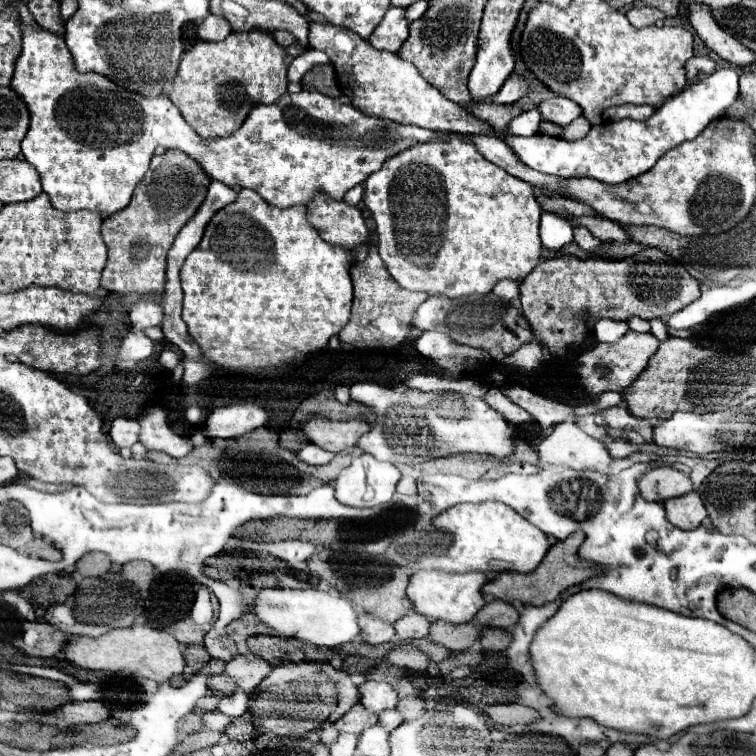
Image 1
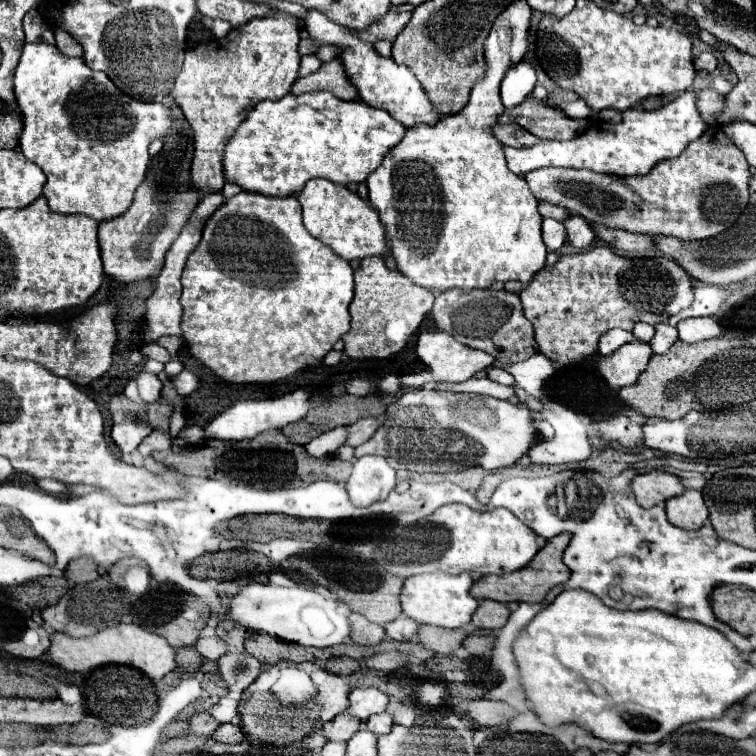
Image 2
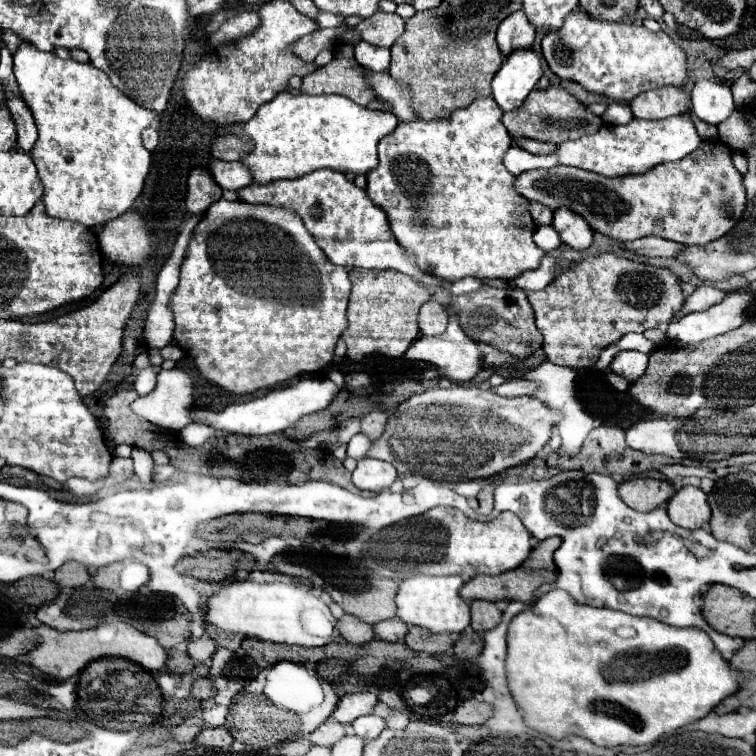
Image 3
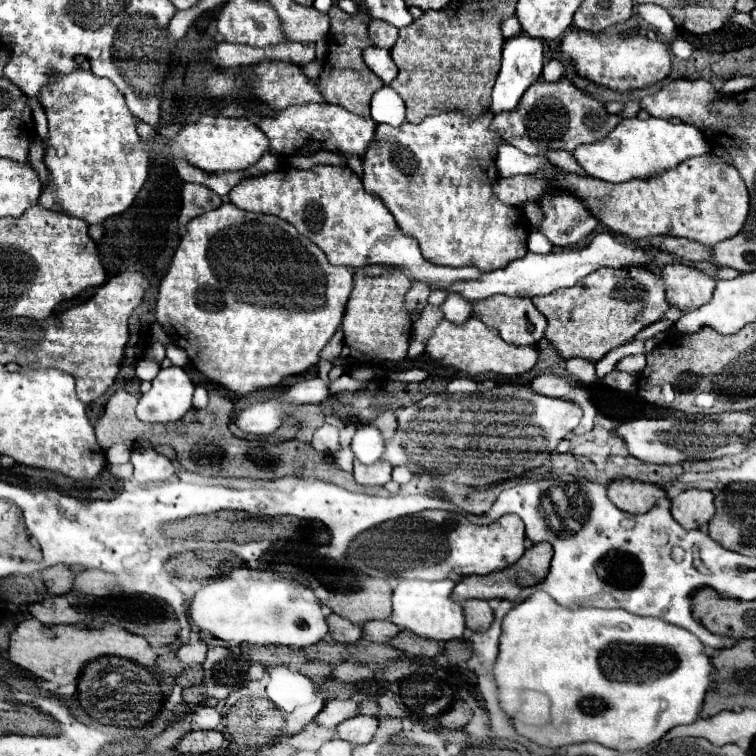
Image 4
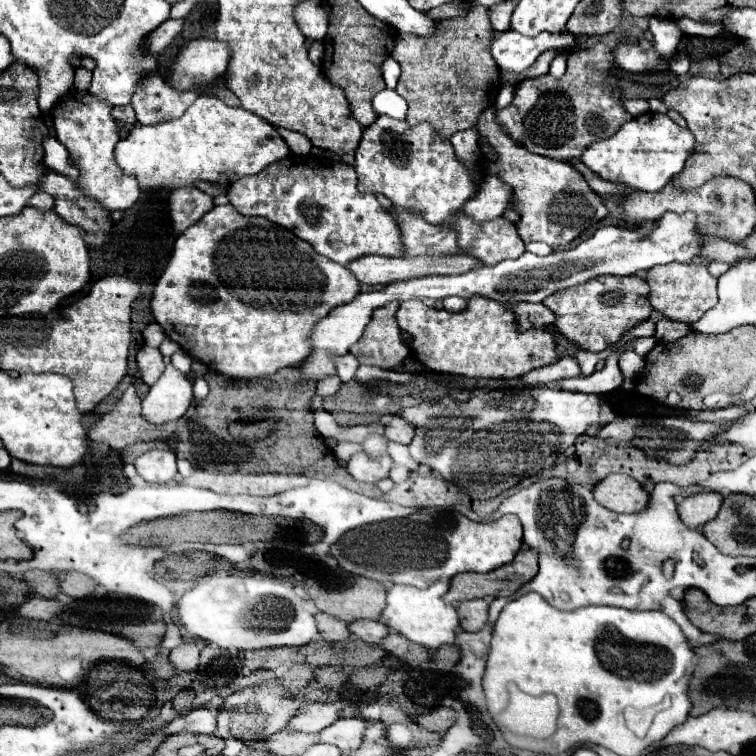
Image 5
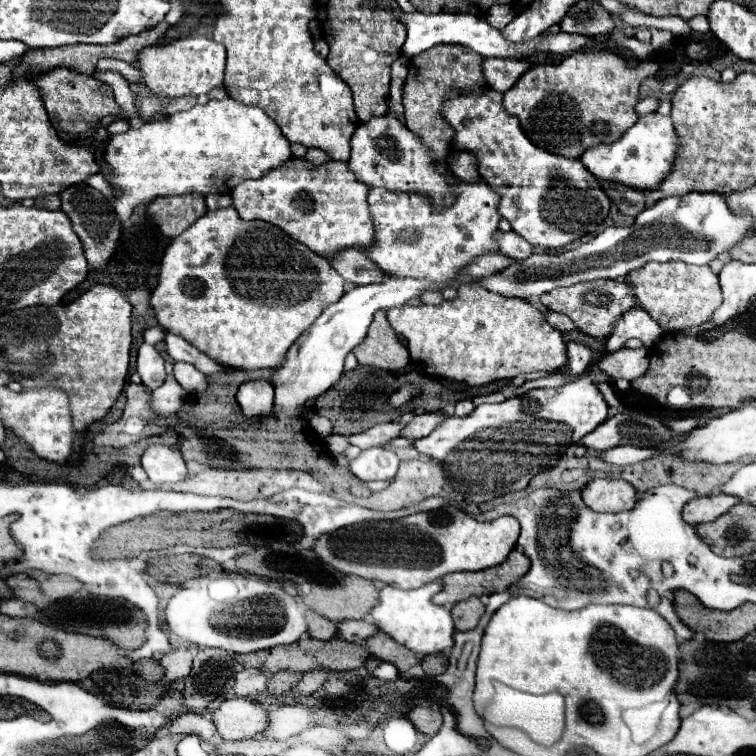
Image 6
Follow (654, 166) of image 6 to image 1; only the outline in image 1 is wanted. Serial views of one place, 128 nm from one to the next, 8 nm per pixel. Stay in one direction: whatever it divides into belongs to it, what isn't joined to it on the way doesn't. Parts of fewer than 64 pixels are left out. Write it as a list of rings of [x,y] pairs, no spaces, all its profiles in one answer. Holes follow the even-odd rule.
[[[722,68],[706,76],[704,80],[688,86],[680,94],[668,98],[652,118],[638,122],[638,120],[618,120],[592,126],[590,132],[576,142],[566,142],[562,138],[534,134],[530,138],[524,136],[506,136],[506,144],[518,156],[520,162],[526,166],[554,174],[560,178],[566,176],[592,176],[604,184],[622,184],[628,182],[644,172],[648,172],[656,160],[668,152],[670,148],[694,140],[708,122],[724,116],[724,112],[736,102],[738,98],[738,72],[732,68]]]

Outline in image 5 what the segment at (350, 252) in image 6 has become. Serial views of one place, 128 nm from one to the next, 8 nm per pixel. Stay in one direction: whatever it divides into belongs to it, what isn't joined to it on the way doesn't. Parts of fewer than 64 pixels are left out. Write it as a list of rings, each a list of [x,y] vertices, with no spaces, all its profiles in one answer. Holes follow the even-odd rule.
[[[466,254],[456,256],[416,256],[416,258],[384,258],[384,256],[362,256],[348,264],[354,276],[368,286],[386,286],[398,280],[410,280],[420,276],[438,276],[438,274],[462,274],[478,266],[478,260]]]

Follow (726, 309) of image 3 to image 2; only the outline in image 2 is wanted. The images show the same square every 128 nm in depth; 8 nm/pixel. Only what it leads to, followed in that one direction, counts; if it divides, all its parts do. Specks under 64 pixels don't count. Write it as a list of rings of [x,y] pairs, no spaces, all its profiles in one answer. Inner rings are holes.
[[[704,316],[704,318],[688,318],[678,322],[678,332],[682,342],[700,342],[708,338],[716,338],[722,332],[722,326],[716,318]]]

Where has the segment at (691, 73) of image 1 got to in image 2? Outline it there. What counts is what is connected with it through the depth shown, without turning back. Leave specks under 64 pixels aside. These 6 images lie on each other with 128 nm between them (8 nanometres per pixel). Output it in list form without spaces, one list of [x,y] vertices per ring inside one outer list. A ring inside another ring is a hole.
[[[702,52],[696,60],[694,60],[694,68],[698,70],[698,72],[714,72],[714,70],[718,67],[718,60],[712,52]]]

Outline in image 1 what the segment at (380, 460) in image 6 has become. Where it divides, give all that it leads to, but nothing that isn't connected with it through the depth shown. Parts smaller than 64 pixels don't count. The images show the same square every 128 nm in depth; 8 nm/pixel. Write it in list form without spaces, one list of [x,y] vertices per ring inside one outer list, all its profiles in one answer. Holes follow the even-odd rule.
[[[362,454],[356,456],[352,460],[352,464],[348,468],[344,468],[340,472],[340,476],[334,482],[334,490],[336,490],[336,500],[344,506],[352,506],[352,508],[372,508],[372,506],[380,506],[392,500],[392,496],[396,494],[396,484],[400,480],[400,470],[392,464],[392,462],[380,462],[370,454]]]

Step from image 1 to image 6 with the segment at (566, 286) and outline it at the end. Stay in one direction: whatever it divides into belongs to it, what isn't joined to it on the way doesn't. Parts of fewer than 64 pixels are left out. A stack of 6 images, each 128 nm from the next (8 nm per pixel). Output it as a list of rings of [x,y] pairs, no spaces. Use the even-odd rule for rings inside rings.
[[[596,280],[596,282],[580,282],[568,288],[558,288],[552,290],[548,294],[540,296],[540,302],[554,312],[562,312],[568,318],[572,318],[572,322],[576,324],[576,328],[600,342],[608,340],[608,336],[612,334],[612,322],[616,322],[624,312],[628,312],[628,308],[636,308],[638,300],[632,292],[632,286],[626,284],[624,280]]]

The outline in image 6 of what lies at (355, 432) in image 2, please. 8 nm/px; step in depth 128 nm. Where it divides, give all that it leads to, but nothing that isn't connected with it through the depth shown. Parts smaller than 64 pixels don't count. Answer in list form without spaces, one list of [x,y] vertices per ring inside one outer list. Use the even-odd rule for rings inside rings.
[[[424,412],[420,416],[414,416],[414,420],[402,428],[400,436],[406,438],[406,440],[410,440],[410,442],[414,442],[418,438],[428,436],[436,428],[436,424],[440,420],[442,420],[442,414],[440,412]]]

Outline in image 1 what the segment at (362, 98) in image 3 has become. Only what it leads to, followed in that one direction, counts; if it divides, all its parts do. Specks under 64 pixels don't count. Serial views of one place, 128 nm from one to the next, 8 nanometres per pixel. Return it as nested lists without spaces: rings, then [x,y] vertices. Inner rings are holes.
[[[324,64],[324,66],[314,66],[304,78],[302,78],[302,88],[304,90],[320,90],[322,94],[340,96],[340,90],[336,86],[336,78],[334,78],[334,68],[332,64]]]

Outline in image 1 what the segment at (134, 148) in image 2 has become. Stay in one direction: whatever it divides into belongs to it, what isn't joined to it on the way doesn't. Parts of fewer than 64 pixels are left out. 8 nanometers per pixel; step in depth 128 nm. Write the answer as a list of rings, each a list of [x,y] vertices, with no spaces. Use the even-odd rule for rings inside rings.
[[[22,20],[18,22],[22,30],[22,54],[16,62],[10,86],[24,98],[30,110],[30,130],[22,140],[22,154],[24,160],[40,174],[42,190],[50,196],[52,206],[62,212],[94,210],[110,216],[112,212],[122,210],[130,202],[134,186],[144,178],[158,146],[180,148],[190,158],[200,162],[210,178],[220,180],[226,186],[250,188],[258,192],[266,202],[278,208],[290,208],[296,204],[310,204],[316,194],[326,194],[332,200],[342,200],[342,196],[350,188],[362,184],[366,176],[380,170],[388,158],[416,144],[424,144],[434,138],[446,140],[450,136],[446,132],[432,132],[416,126],[404,126],[394,120],[366,116],[350,104],[340,102],[338,98],[326,96],[322,92],[302,90],[298,94],[284,96],[284,112],[278,104],[260,104],[248,114],[240,130],[236,130],[228,138],[206,140],[192,132],[192,128],[182,120],[180,110],[166,94],[148,98],[118,88],[102,74],[78,74],[72,62],[72,54],[66,48],[62,36],[40,26],[24,24]]]

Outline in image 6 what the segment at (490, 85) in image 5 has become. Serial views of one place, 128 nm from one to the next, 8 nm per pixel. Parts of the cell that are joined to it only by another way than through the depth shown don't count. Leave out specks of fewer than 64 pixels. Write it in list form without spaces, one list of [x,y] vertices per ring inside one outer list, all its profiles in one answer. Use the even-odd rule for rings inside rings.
[[[438,44],[436,48],[430,48],[428,52],[422,52],[420,56],[414,56],[408,66],[408,78],[404,82],[404,118],[408,130],[418,134],[424,144],[434,152],[434,160],[444,160],[448,156],[450,144],[454,140],[454,130],[450,124],[446,124],[442,116],[442,104],[448,100],[448,94],[480,94],[488,90],[488,82],[482,72],[480,54],[468,52],[468,48],[460,48],[456,44]]]

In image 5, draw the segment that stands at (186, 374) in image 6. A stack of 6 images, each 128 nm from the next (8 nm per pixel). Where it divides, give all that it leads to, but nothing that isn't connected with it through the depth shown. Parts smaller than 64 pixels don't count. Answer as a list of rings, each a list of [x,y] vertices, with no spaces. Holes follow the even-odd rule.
[[[176,352],[176,354],[172,354],[172,364],[180,370],[180,372],[184,372],[184,374],[190,374],[190,368],[192,368],[192,358],[186,354],[186,352]]]

